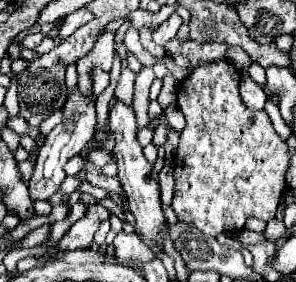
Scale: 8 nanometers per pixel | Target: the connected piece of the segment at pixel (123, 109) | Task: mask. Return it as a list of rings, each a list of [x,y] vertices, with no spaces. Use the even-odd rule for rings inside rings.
[[[117,100],[111,110],[109,110],[109,120],[111,120],[111,134],[115,136],[115,154],[117,154],[117,166],[119,166],[119,180],[127,192],[127,200],[129,200],[129,210],[135,216],[137,228],[139,232],[157,242],[157,248],[161,248],[161,224],[165,222],[165,216],[161,212],[161,200],[159,200],[159,184],[151,174],[151,164],[147,162],[147,158],[143,156],[143,148],[137,142],[137,124],[135,124],[135,112],[133,106],[123,104],[121,100]]]

